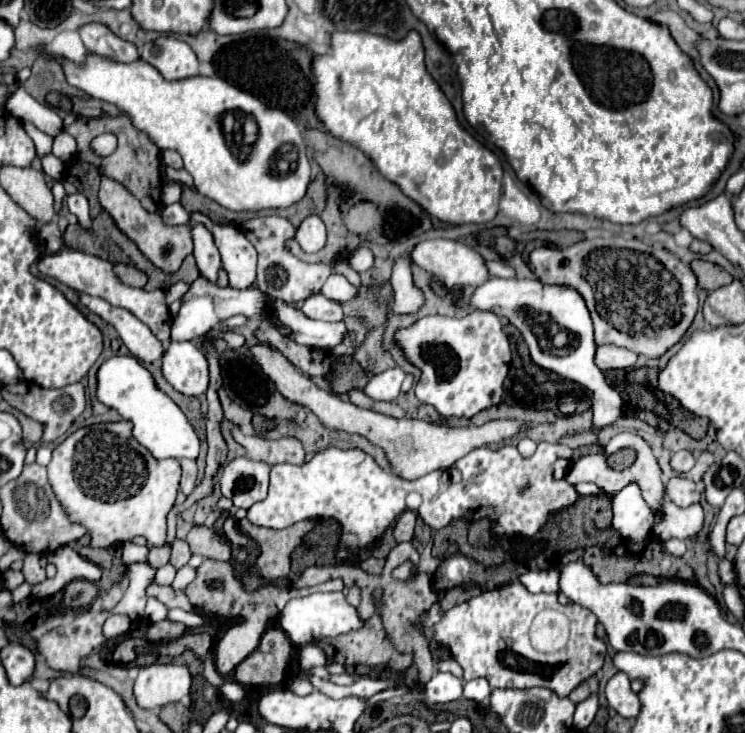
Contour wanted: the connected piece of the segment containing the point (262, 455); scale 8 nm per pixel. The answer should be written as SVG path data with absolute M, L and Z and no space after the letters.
M237 426L231 430L231 436L237 444L241 444L247 450L247 456L251 460L265 460L267 464L279 464L279 462L289 462L289 464L303 464L305 460L305 450L303 444L297 438L279 438L279 440L265 440L257 438L261 434L245 436Z

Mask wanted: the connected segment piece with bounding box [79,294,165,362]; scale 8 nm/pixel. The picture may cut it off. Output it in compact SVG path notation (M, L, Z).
M79 294L79 302L89 308L89 312L101 316L105 322L109 322L123 344L129 348L131 356L135 356L141 362L157 362L161 360L161 352L165 350L163 344L153 336L153 332L137 320L129 310L115 308L103 298L95 298L89 294Z

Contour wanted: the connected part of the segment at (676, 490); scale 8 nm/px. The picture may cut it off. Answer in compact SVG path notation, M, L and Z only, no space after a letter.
M675 476L665 482L665 496L669 500L673 500L677 506L689 506L689 504L699 502L701 492L693 480L685 480L685 478Z

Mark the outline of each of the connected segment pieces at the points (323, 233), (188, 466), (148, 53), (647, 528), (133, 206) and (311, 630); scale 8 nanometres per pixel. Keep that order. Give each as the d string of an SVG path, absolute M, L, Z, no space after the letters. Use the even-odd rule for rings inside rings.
M309 216L301 222L301 226L297 228L297 234L295 234L295 240L299 242L299 246L307 252L307 254L313 254L313 252L319 252L325 242L327 242L327 230L325 230L325 224L319 216Z
M181 460L181 468L183 468L181 490L185 494L191 494L195 488L195 480L197 480L197 464L193 460Z
M159 36L157 40L147 42L143 46L141 58L153 64L167 80L179 80L199 74L195 52L187 42L175 36Z
M635 486L623 488L617 496L609 496L613 506L613 528L631 542L641 542L651 533L654 512L641 498Z
M101 176L101 188L99 188L99 202L101 206L113 216L115 224L139 246L139 250L157 266L161 268L163 272L177 272L183 258L187 254L193 252L193 242L191 242L191 236L189 236L189 228L185 226L165 226L161 222L161 212L147 212L147 210L139 210L141 202L119 182L107 178L107 176Z
M323 592L323 594L309 594L303 598L293 598L287 602L285 612L281 612L277 622L295 646L319 642L323 638L333 638L333 636L339 636L339 634L345 634L349 630L357 630L363 626L363 620L357 616L357 610L351 604L347 604L343 592Z

